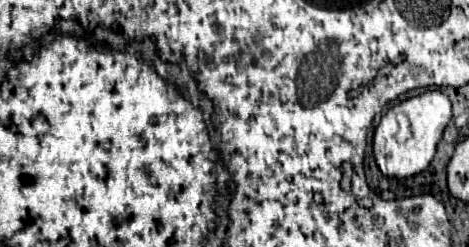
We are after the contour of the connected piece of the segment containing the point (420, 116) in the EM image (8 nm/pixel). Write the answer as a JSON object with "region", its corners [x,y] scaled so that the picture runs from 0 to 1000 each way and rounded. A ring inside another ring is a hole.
{"region":[[[910,364],[902,381],[868,397],[851,421],[842,421],[838,437],[829,437],[825,462],[812,478],[808,510],[800,518],[800,559],[795,559],[795,623],[800,623],[800,656],[804,656],[808,688],[834,721],[872,721],[872,713],[902,696],[919,664],[928,607],[932,607],[932,575],[940,567],[945,526],[957,502],[957,486],[962,486],[962,413],[936,364]],[[851,453],[864,453],[864,470],[872,478],[876,543],[881,543],[859,583],[851,583],[842,567],[842,543],[851,526],[851,502],[846,502]]]}

